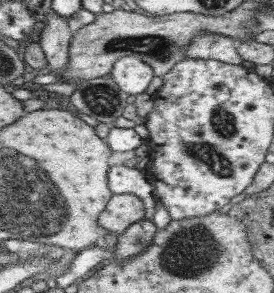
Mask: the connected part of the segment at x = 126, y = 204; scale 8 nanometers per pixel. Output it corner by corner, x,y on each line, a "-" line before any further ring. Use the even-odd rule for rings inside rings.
114,194
101,212
99,226
119,237
132,224
145,219
144,202
134,194

